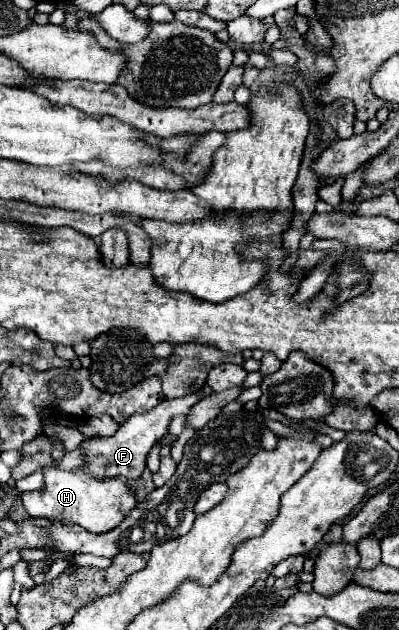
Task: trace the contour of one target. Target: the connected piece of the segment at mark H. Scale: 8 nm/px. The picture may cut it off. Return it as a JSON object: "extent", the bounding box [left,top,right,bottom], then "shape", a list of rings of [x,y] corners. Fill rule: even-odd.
{"extent":[21,467,137,533],"shape":[[[45,467],[43,469],[45,477],[45,489],[29,495],[21,495],[23,507],[31,517],[41,517],[57,523],[75,523],[81,525],[83,529],[91,533],[105,533],[123,521],[129,509],[135,507],[137,499],[135,495],[127,489],[125,481],[115,477],[115,479],[95,479],[91,477],[83,467],[63,471],[59,467]]]}

